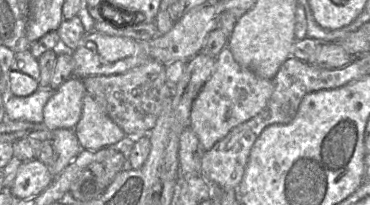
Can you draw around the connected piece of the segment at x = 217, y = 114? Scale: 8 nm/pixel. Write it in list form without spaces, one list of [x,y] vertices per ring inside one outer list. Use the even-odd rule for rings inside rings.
[[[224,47],[216,57],[213,73],[195,98],[190,115],[190,127],[197,135],[203,150],[211,149],[233,128],[259,114],[267,105],[274,84],[272,79],[257,76],[240,66],[228,48]]]

